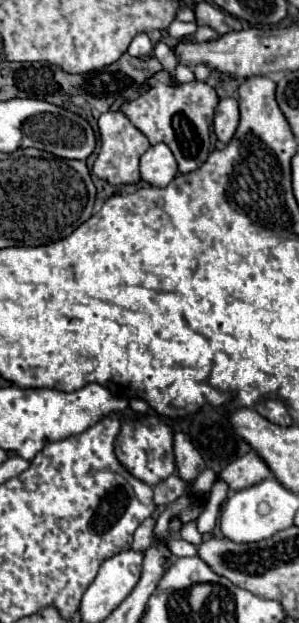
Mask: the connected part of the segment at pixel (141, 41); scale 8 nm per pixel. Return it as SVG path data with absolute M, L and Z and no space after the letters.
M146 33L136 35L136 37L132 39L130 47L128 47L128 53L130 53L132 57L140 57L140 55L146 55L146 53L150 53L150 51L152 51L152 43L150 43L150 39L148 39Z

